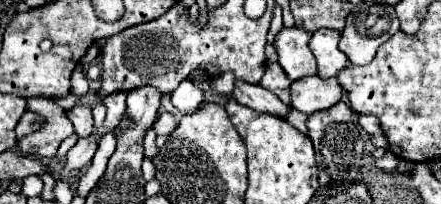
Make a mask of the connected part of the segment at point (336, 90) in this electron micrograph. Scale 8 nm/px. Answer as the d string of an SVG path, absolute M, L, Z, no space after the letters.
M313 75L297 79L291 85L291 107L307 115L321 109L329 109L331 105L339 103L341 97L343 89L335 77L323 79L319 75Z

